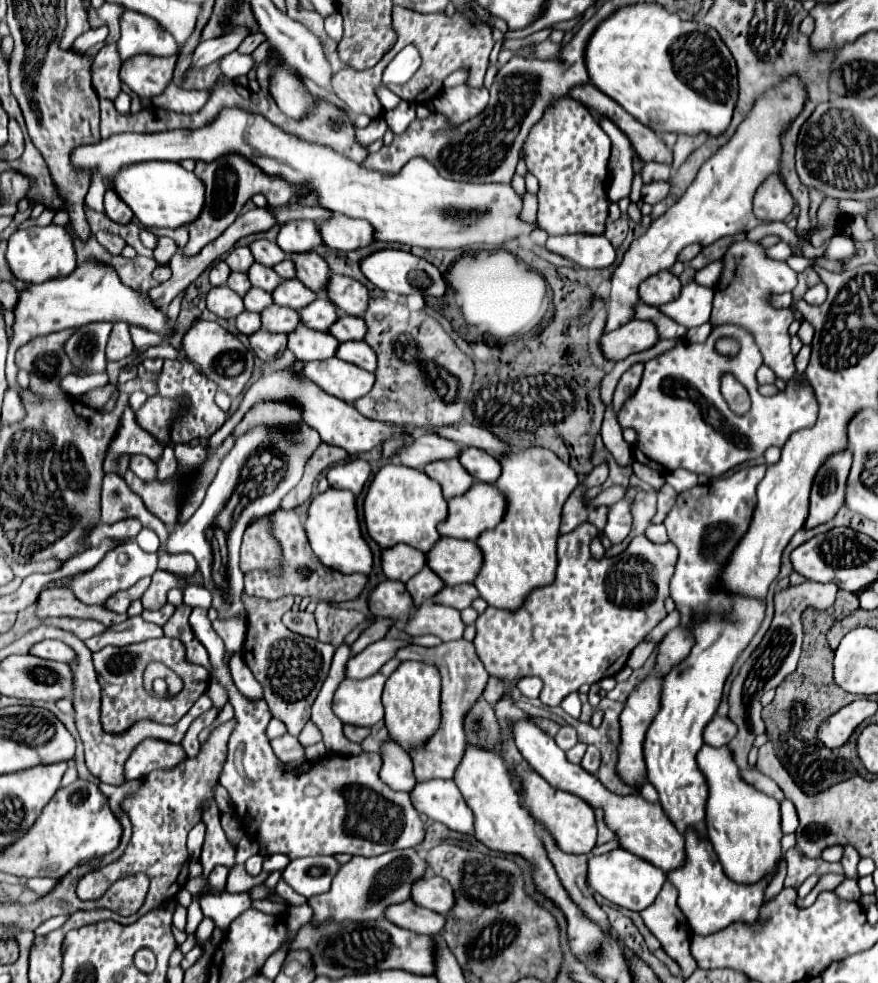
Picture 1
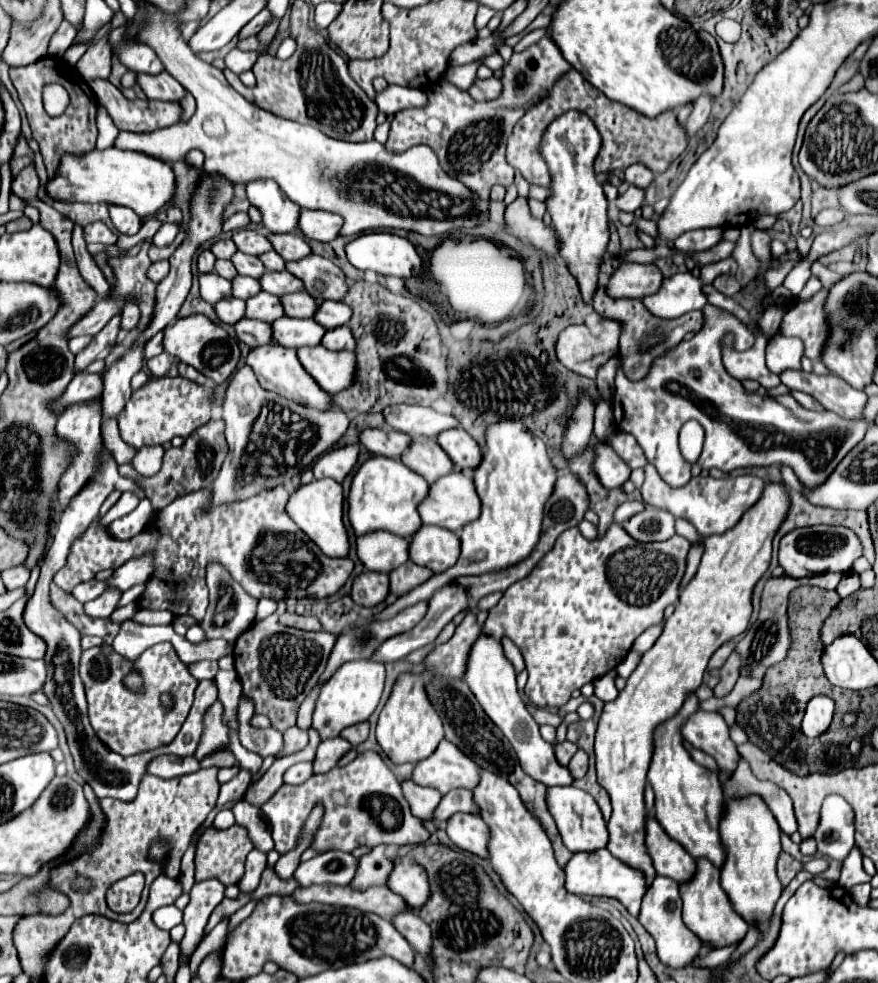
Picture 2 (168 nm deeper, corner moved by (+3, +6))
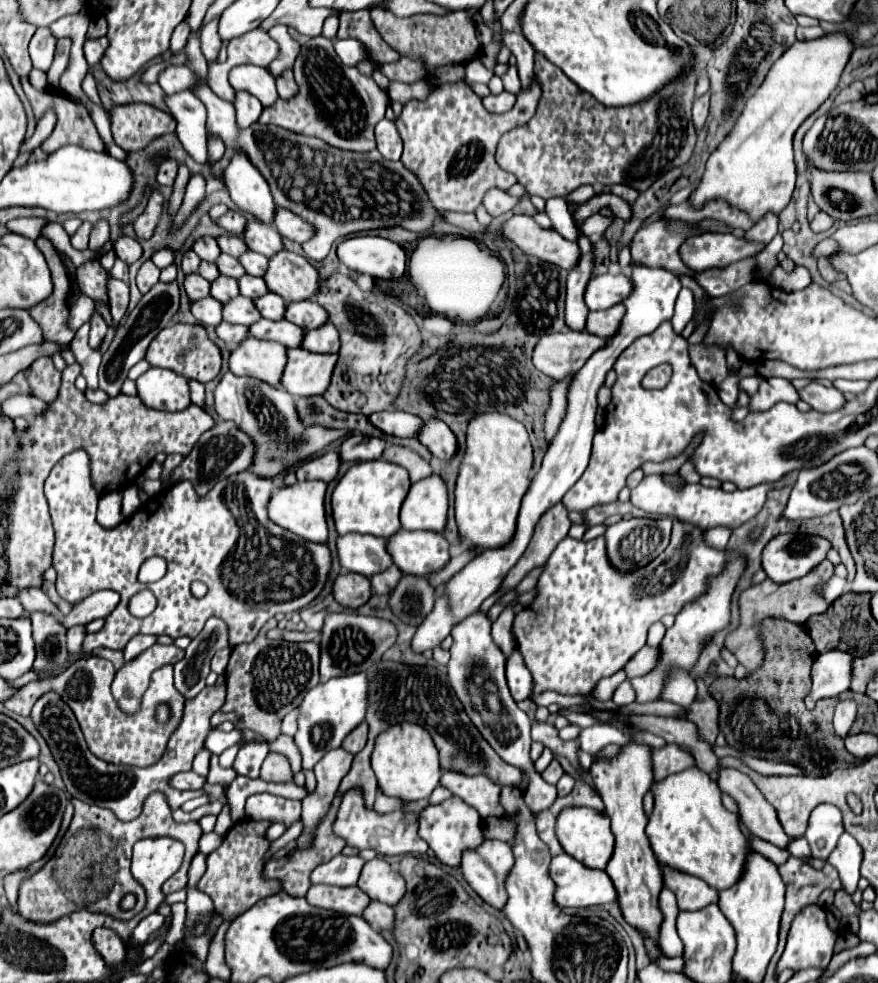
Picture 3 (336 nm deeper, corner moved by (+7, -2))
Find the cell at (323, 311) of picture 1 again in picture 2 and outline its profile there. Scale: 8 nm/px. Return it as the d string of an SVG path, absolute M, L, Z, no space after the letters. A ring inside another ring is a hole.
M306 291L300 293L292 293L292 295L284 295L282 297L284 303L284 311L288 317L300 317L300 319L310 319L314 317L314 313L318 311L318 303L312 295L308 295Z

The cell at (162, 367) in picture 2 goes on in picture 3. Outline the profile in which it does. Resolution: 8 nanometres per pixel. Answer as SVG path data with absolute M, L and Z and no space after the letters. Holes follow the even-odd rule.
M150 367L136 379L136 389L146 407L160 411L182 411L192 403L188 379L170 369Z

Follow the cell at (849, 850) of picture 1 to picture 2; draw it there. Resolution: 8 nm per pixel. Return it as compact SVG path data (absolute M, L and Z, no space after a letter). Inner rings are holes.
M828 795L828 799L824 801L820 825L816 829L814 839L818 841L818 853L822 853L830 859L836 859L836 861L844 861L848 857L848 853L852 851L852 847L854 847L854 811L840 795Z

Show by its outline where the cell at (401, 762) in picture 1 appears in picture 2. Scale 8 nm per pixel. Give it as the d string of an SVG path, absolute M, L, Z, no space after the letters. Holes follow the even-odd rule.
M412 779L400 781L400 787L402 787L402 793L404 793L404 797L406 797L412 813L418 819L432 819L432 813L434 813L436 805L440 803L442 795L438 791L428 789L428 787L416 785Z

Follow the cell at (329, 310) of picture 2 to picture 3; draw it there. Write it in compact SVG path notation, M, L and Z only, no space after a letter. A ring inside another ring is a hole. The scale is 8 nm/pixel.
M304 299L304 301L286 303L284 319L304 329L316 329L328 321L328 315L316 301Z

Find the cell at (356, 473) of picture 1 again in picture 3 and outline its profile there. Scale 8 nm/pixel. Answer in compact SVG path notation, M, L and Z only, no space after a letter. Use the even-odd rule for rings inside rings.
M330 451L330 453L324 453L320 457L300 463L296 469L296 477L298 481L322 479L324 483L330 483L338 473L338 465L340 465L340 457L336 455L336 451Z

